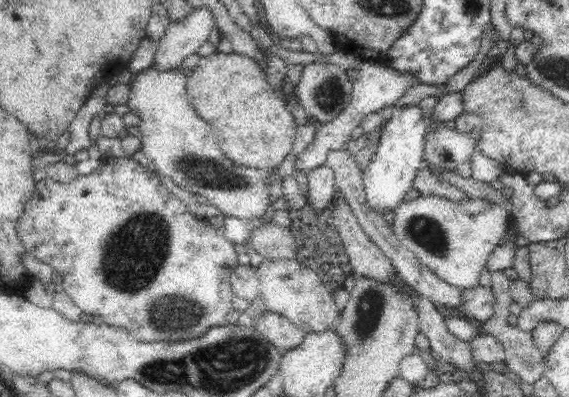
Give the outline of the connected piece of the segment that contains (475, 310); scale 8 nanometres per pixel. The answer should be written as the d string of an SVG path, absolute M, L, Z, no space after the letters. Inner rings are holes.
M477 284L471 290L463 290L460 295L462 304L455 309L439 305L439 308L446 314L469 317L477 321L487 321L493 315L494 297L492 288L485 289Z

